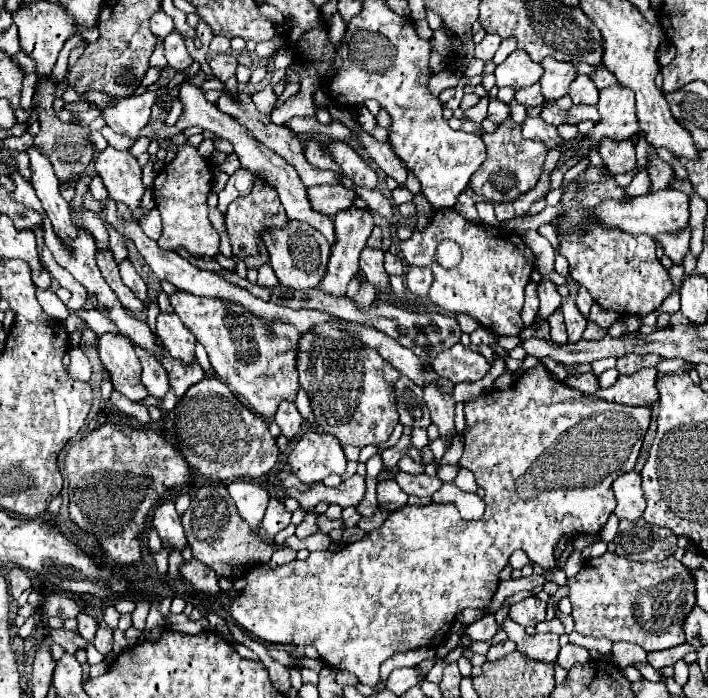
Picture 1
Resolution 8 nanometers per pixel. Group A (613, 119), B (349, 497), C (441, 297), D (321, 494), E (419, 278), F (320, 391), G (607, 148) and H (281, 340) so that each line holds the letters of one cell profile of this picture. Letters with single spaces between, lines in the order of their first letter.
A
B D
C
E
F
G
H

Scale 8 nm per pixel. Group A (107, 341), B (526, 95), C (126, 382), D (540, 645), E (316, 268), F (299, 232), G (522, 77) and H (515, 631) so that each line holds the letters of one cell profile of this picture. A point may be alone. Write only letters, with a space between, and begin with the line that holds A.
A C
B
D H
E F
G

